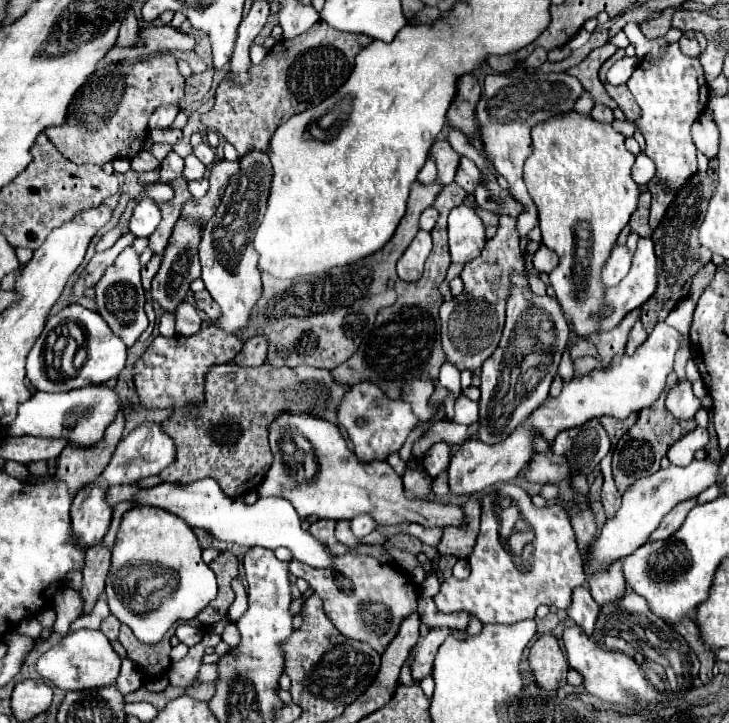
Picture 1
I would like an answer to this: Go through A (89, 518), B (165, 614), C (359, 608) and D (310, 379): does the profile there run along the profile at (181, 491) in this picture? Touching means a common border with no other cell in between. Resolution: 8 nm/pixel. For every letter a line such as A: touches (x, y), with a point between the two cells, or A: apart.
A: touches (108, 497)
B: touches (169, 512)
C: touches (314, 567)
D: touches (202, 478)

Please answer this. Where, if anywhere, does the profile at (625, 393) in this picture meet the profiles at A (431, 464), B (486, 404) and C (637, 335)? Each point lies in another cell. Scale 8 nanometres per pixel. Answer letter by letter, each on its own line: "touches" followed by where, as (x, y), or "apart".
A: touches (449, 463)
B: touches (513, 429)
C: touches (637, 347)

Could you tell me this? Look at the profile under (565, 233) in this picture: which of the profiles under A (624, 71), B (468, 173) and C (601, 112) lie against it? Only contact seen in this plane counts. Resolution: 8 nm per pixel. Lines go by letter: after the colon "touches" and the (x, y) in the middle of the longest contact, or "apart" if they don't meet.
A: apart
B: apart
C: touches (599, 121)

